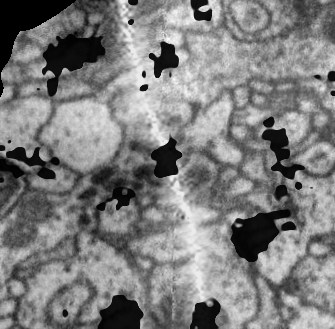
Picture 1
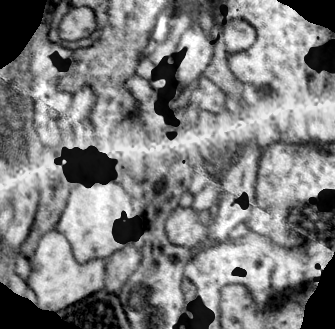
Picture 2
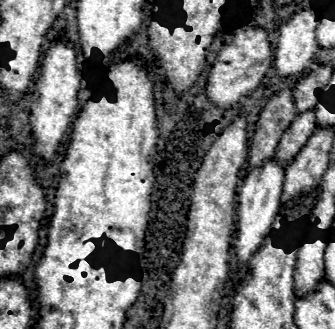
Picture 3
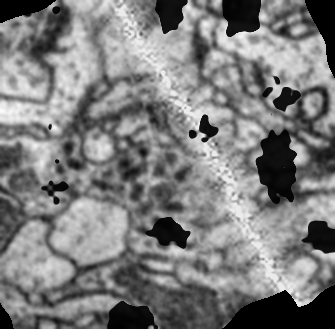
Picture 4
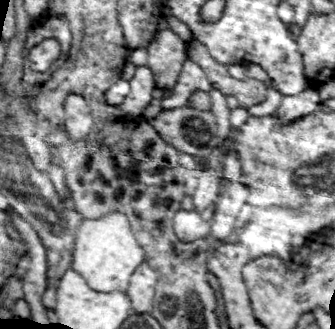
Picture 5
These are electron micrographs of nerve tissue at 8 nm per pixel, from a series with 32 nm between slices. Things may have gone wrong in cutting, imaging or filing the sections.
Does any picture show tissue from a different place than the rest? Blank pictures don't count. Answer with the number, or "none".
3

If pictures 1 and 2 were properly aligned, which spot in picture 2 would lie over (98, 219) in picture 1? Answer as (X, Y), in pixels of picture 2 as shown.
(180, 247)

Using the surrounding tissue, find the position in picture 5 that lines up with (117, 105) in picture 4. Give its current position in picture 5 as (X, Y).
(226, 200)

